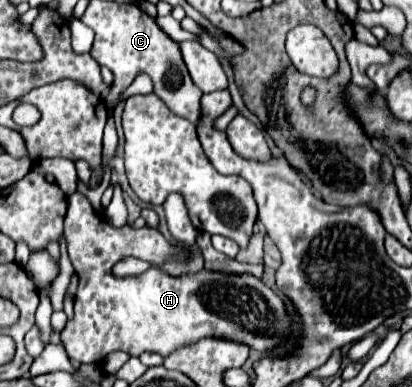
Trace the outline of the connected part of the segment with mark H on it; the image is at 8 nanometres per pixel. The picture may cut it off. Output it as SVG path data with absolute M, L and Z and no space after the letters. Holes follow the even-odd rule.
M79 192L69 198L65 238L69 258L79 276L79 286L73 300L73 318L67 320L61 342L69 360L77 364L99 364L115 350L129 352L131 356L139 356L147 350L167 356L183 344L193 344L209 336L243 342L261 354L269 354L291 324L283 298L251 274L229 276L209 270L181 278L165 274L159 266L177 254L177 248L173 248L159 230L113 228L105 218L93 212L89 200ZM129 256L147 260L153 266L137 276L117 278L113 266Z

